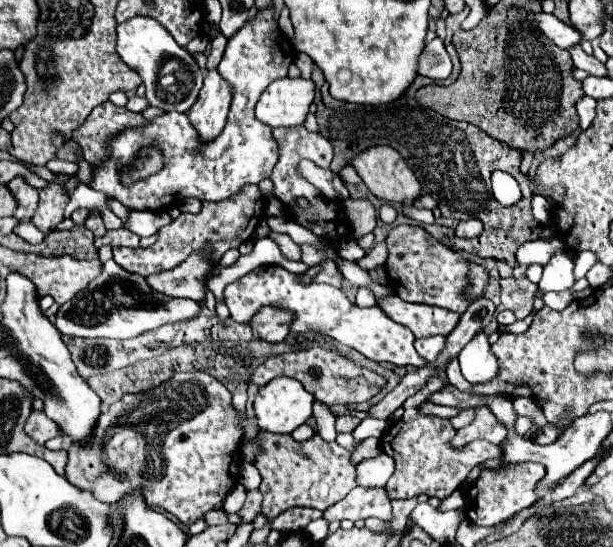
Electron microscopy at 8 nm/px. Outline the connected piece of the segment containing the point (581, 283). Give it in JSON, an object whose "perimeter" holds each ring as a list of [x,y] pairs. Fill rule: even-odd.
{"perimeter":[[[588,250],[580,252],[576,258],[574,261],[575,283],[570,289],[571,293],[581,291],[589,286],[586,273],[597,262],[595,254]]]}

